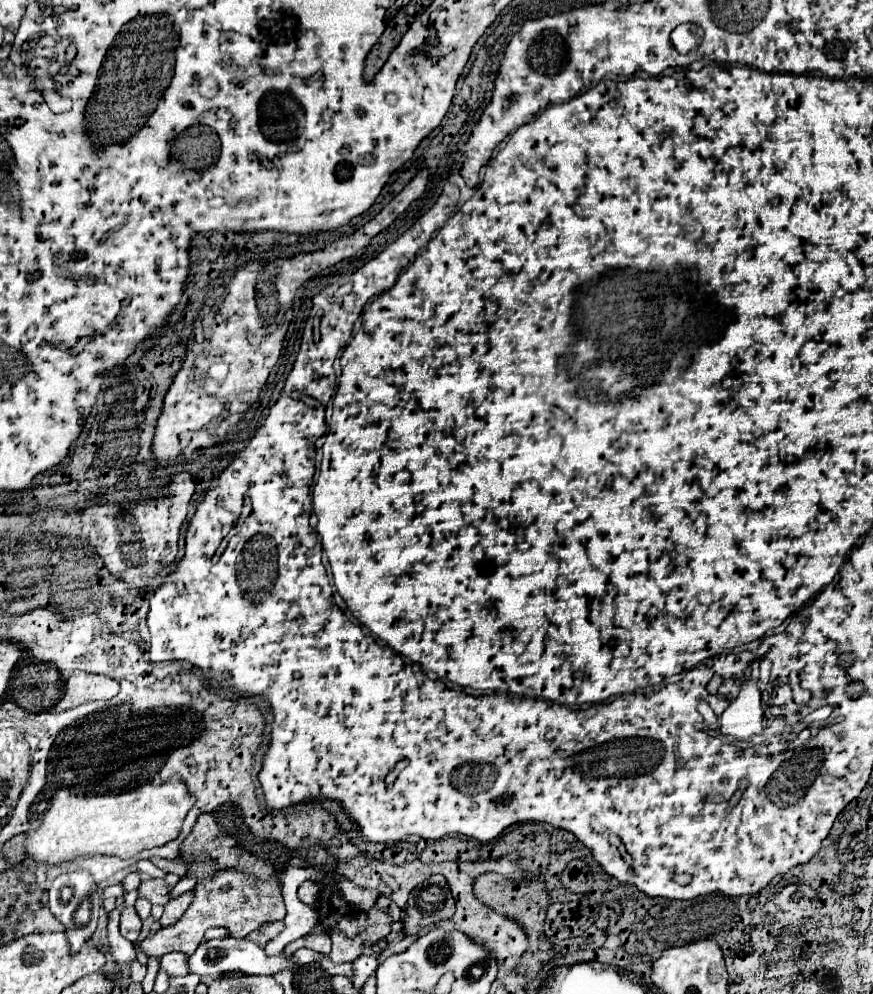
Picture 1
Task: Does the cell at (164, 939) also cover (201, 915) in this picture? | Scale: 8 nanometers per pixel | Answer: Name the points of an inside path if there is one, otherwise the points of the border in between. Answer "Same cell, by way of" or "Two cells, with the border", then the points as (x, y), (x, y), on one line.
Same cell, by way of (183, 926)

